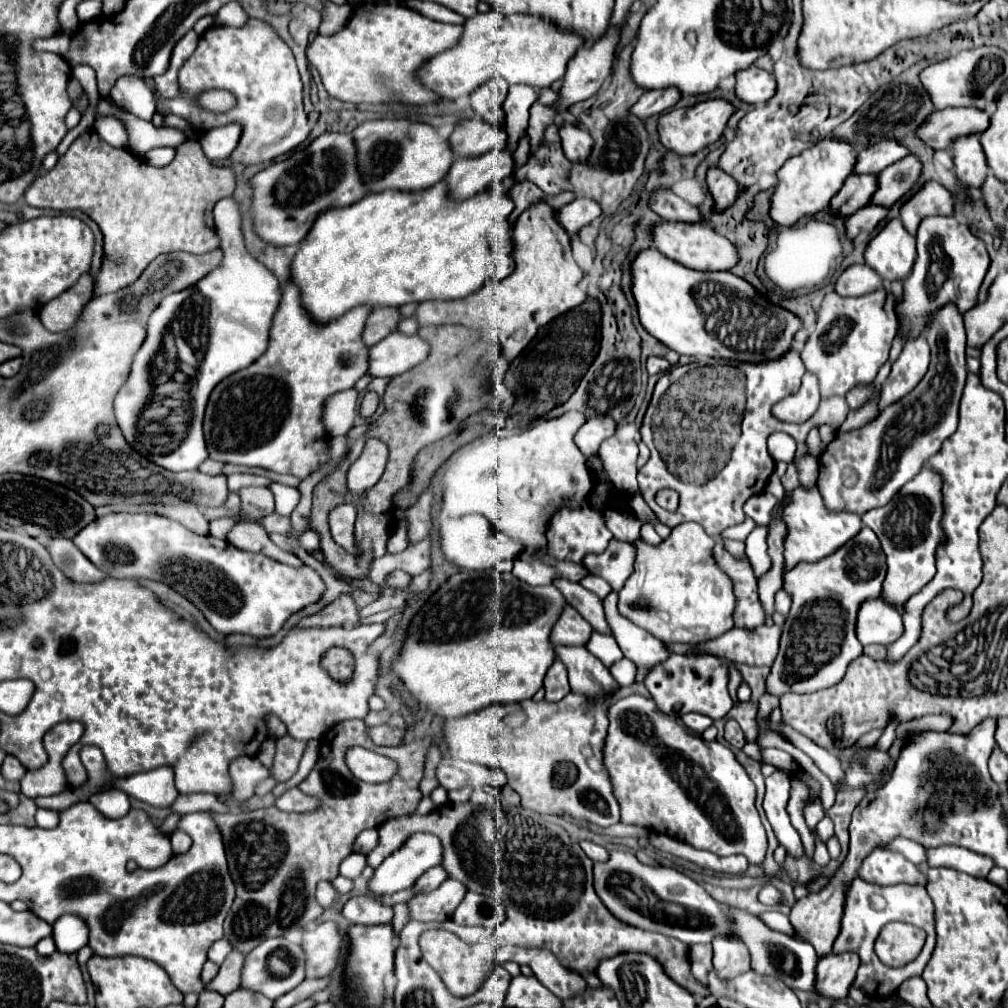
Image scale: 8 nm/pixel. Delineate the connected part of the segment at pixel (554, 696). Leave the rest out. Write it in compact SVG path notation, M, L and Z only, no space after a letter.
M555 659L555 665L551 665L551 669L547 671L543 687L545 687L545 699L547 701L559 701L571 691L569 681L567 681L567 669L561 661Z

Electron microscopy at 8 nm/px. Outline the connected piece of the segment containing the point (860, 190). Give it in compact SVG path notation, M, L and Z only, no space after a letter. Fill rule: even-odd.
M851 175L843 183L841 191L831 199L829 209L837 217L849 217L869 203L875 189L877 189L877 175Z

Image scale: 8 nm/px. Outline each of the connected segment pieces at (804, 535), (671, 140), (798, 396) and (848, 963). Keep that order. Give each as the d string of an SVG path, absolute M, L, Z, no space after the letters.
M797 487L791 495L791 503L785 507L783 513L785 513L785 523L789 527L789 535L785 539L785 571L797 565L799 561L819 561L821 557L831 555L837 547L841 547L845 541L849 541L861 531L859 515L827 511L815 487L811 491Z
M709 99L687 109L671 109L663 113L659 119L659 125L657 125L659 141L677 155L693 155L721 137L731 113L733 113L733 105L725 99Z
M805 373L801 389L783 401L779 401L773 407L773 415L781 421L789 423L803 423L813 417L813 413L819 409L819 385L817 377L811 373Z
M853 953L821 957L815 977L815 993L833 1001L845 999L851 981L855 979L857 967L859 967L859 957Z

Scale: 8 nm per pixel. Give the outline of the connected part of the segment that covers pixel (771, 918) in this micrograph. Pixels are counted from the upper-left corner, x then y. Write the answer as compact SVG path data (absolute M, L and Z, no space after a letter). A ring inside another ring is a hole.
M767 911L767 913L761 913L761 919L775 931L785 931L787 935L793 935L793 927L787 919L785 913L779 913L779 911Z

